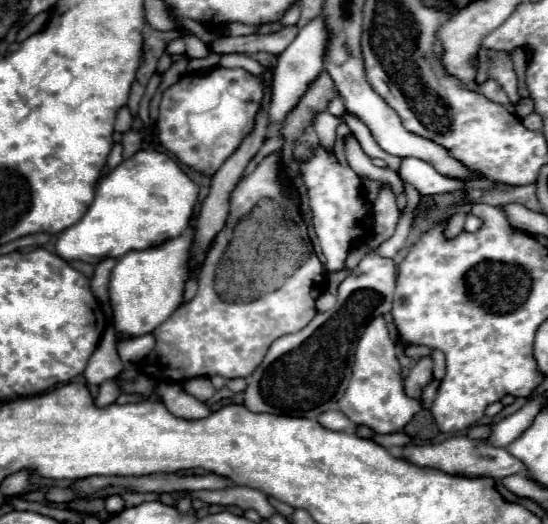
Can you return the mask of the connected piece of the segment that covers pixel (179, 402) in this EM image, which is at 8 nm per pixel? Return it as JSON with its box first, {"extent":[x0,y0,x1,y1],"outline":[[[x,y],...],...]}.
{"extent":[158,381,210,419],"outline":[[[162,381],[158,385],[158,395],[162,397],[166,409],[170,409],[172,415],[182,419],[202,419],[210,415],[210,407],[190,393],[186,393],[180,383],[174,381]]]}

